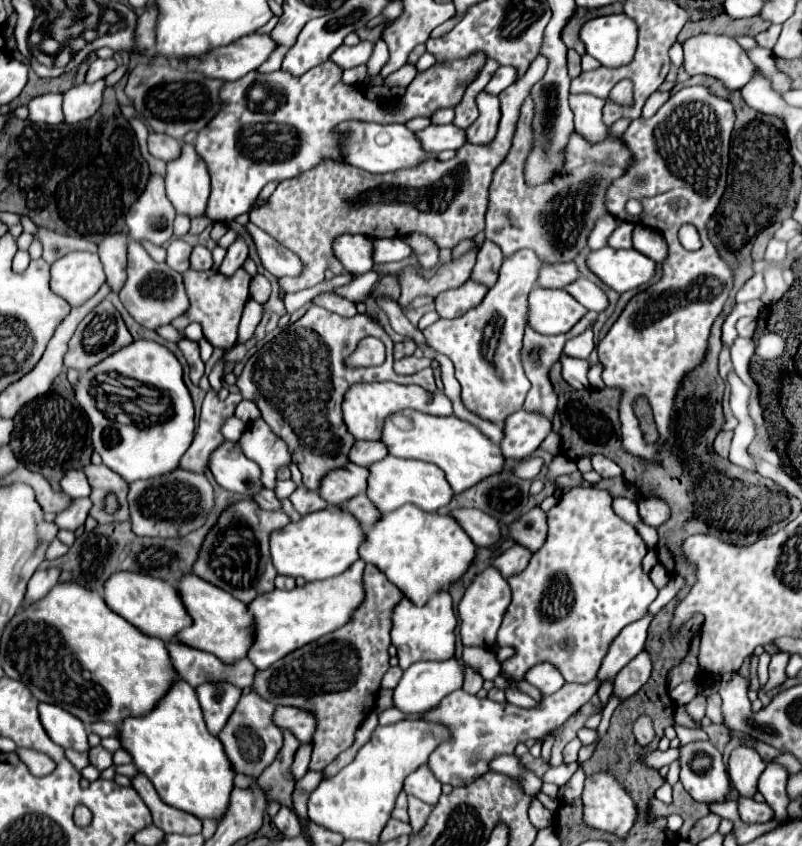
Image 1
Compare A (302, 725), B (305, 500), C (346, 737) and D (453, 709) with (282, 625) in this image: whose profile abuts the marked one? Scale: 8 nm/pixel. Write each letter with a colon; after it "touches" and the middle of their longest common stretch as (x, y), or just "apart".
A: apart
B: apart
C: touches (325, 633)
D: apart

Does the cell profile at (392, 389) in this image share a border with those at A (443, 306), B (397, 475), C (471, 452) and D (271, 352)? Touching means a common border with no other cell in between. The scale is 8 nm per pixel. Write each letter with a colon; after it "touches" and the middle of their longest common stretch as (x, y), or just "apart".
A: apart
B: apart
C: touches (415, 410)
D: touches (375, 381)

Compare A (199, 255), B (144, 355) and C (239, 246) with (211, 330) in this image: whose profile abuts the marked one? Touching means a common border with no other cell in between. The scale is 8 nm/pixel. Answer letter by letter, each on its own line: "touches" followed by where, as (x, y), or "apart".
A: touches (200, 269)
B: apart
C: touches (230, 274)

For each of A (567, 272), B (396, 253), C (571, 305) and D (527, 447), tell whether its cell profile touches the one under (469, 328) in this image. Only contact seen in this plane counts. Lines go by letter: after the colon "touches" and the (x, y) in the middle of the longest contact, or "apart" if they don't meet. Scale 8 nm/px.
A: touches (538, 274)
B: apart
C: touches (526, 305)
D: touches (511, 414)

